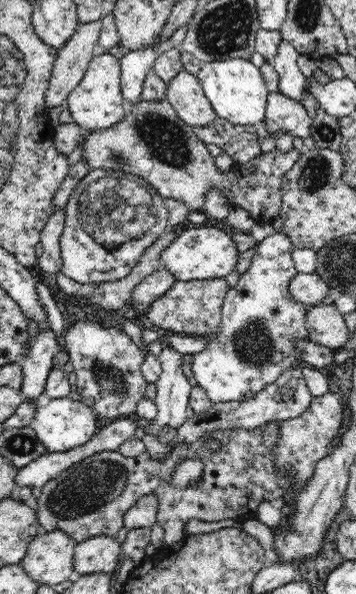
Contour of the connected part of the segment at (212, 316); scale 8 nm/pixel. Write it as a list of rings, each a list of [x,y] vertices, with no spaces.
[[[225,276],[195,281],[176,281],[163,297],[159,297],[147,318],[154,328],[172,331],[173,334],[207,337],[216,332],[221,323],[222,305],[229,291]]]

